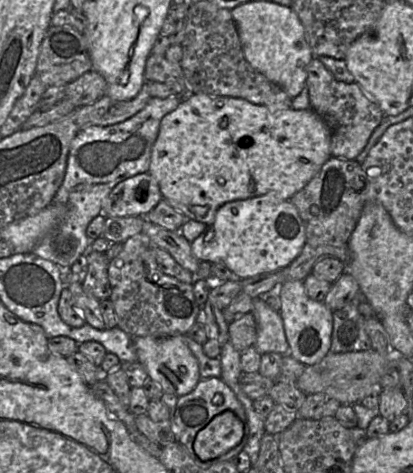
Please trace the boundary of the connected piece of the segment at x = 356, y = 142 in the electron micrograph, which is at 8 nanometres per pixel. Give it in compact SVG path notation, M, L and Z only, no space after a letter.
M316 56L307 67L306 87L309 93L310 108L323 118L331 131L331 156L355 159L381 123L384 116L381 109L367 96L358 83L336 80Z

